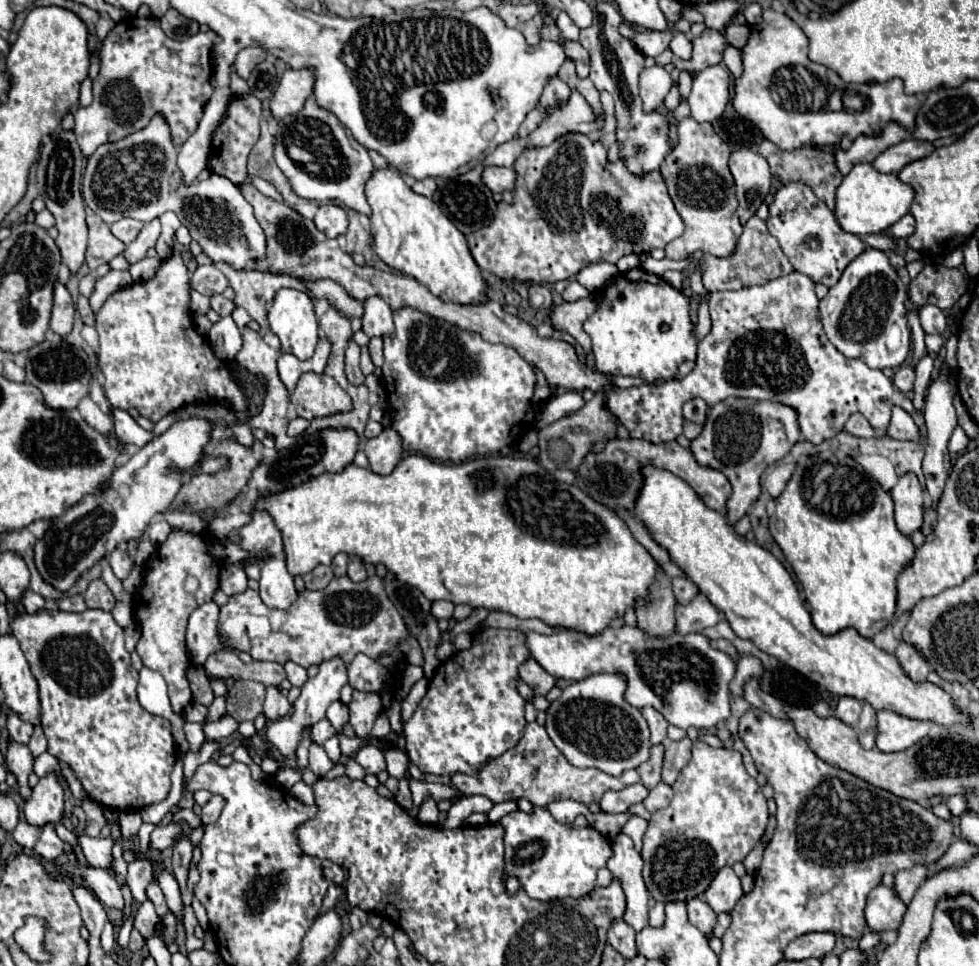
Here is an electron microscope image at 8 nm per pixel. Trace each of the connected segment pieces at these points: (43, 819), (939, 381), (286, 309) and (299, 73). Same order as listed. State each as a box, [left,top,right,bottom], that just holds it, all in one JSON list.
[[23,774,65,826],[923,372,957,506],[267,288,317,360],[271,68,315,118]]

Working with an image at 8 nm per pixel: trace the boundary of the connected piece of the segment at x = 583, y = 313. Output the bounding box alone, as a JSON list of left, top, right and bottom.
[547,294,597,354]

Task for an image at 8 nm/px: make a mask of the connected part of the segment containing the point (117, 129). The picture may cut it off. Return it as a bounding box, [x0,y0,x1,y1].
[75,18,219,156]

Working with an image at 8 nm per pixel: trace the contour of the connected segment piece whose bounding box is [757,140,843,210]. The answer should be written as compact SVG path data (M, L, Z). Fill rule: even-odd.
M763 140L759 146L757 146L757 152L769 162L771 166L771 174L773 178L779 180L779 184L789 184L789 182L801 182L801 184L807 184L815 196L819 200L823 200L831 210L833 210L833 204L835 204L835 190L837 186L841 184L843 176L839 174L839 170L835 168L833 164L833 154L829 152L821 152L821 150L815 150L815 148L799 148L799 150L793 150L793 152L783 152L779 150L775 144Z

